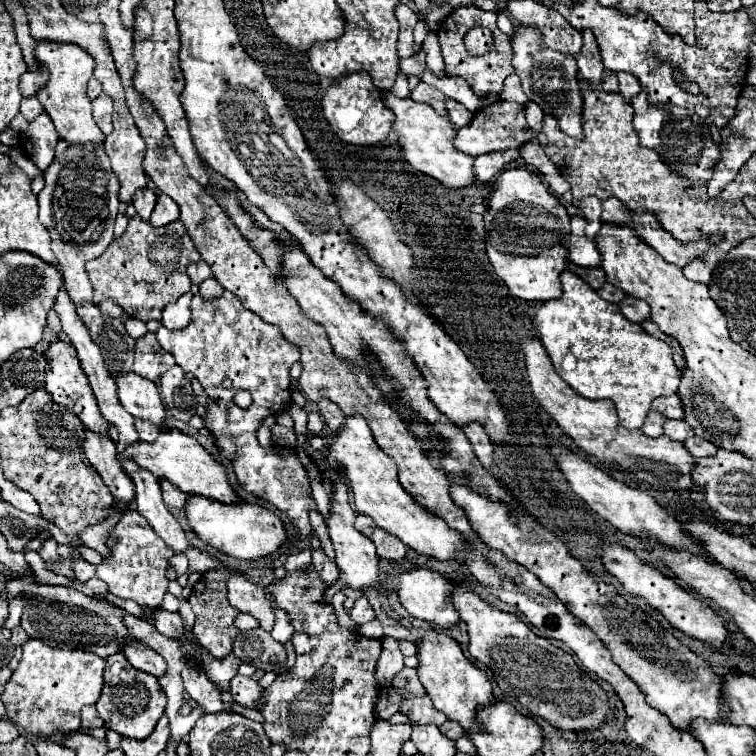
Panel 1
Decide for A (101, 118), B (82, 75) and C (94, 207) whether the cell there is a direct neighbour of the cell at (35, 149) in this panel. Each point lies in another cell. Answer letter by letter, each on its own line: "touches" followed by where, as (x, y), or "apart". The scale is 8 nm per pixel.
A: apart
B: touches (52, 122)
C: touches (49, 164)

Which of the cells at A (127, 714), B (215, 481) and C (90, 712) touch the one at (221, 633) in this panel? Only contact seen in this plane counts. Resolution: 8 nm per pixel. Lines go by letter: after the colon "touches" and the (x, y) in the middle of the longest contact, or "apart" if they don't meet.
A: apart
B: apart
C: apart

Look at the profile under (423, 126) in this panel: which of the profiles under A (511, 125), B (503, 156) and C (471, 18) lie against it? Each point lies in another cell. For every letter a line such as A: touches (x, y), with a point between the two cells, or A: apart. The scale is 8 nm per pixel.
A: touches (459, 149)
B: touches (472, 168)
C: apart

